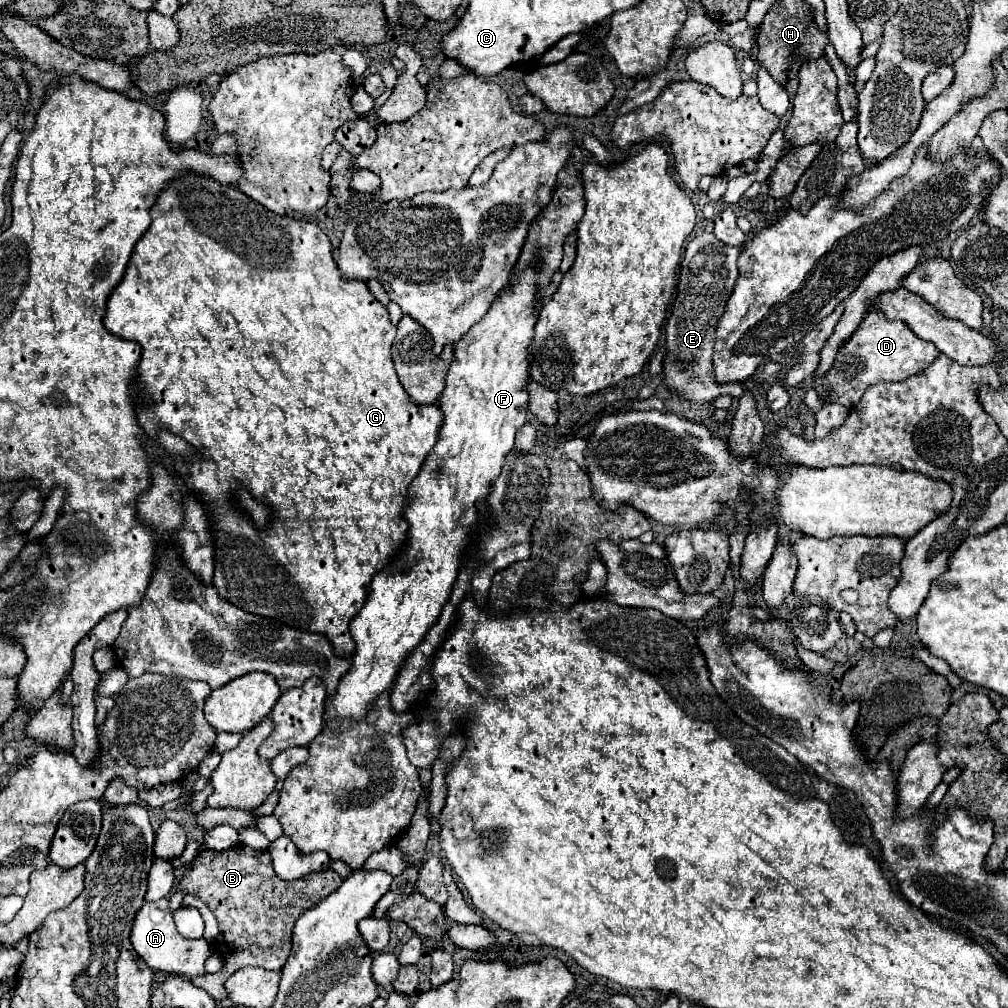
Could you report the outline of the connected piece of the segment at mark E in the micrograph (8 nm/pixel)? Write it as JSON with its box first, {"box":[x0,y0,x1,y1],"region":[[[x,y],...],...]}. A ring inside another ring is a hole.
{"box":[664,232,742,404],"region":[[[702,232],[692,238],[684,250],[680,264],[678,294],[666,320],[666,356],[664,356],[664,384],[672,396],[690,404],[706,404],[718,396],[742,394],[742,384],[714,384],[710,376],[710,356],[714,356],[714,324],[726,310],[726,300],[738,280],[736,258],[742,248],[722,244],[714,234]]]}

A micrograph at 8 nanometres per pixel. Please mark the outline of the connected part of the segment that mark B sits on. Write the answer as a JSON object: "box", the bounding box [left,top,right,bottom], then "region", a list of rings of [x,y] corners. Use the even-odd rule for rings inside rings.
{"box":[176,844,342,1002],"region":[[[236,844],[222,852],[206,850],[188,862],[190,872],[182,876],[176,892],[186,892],[198,896],[218,918],[220,935],[214,947],[224,958],[224,970],[218,974],[204,974],[194,978],[194,984],[204,988],[216,1002],[227,997],[224,980],[242,966],[260,966],[266,970],[282,970],[290,956],[290,936],[294,922],[300,914],[314,908],[328,894],[332,894],[342,883],[334,870],[320,874],[310,874],[296,882],[278,880],[274,876],[272,858],[268,850],[254,850],[244,844]],[[280,888],[280,894],[278,894]],[[226,918],[232,920],[232,926],[226,926]]]}

